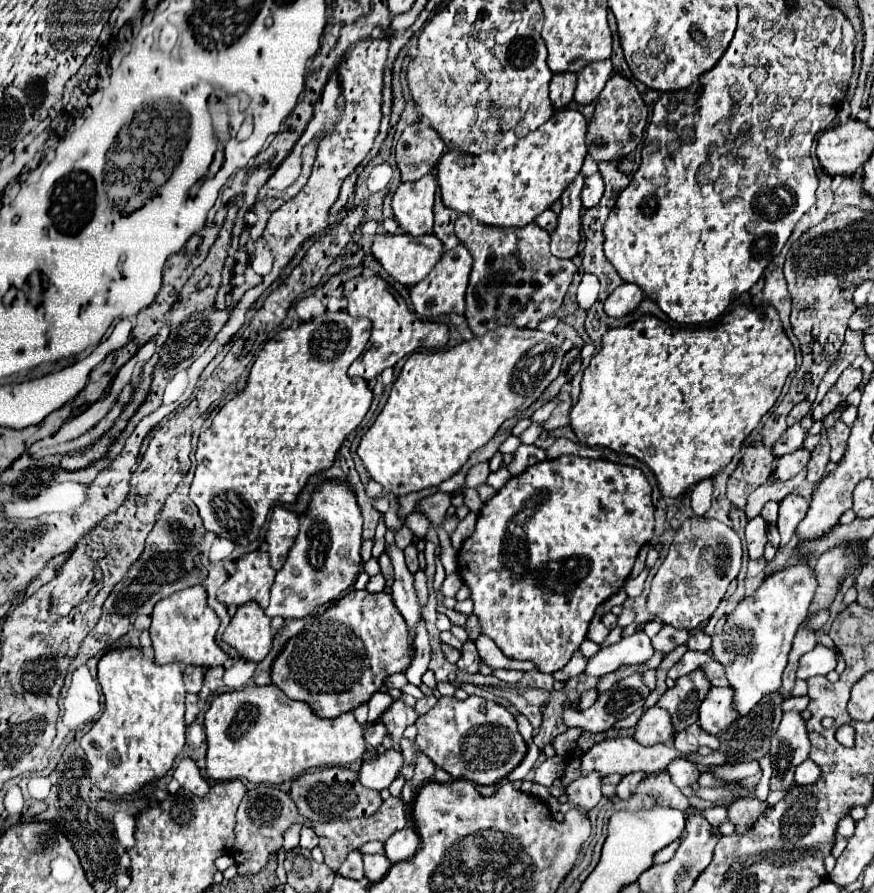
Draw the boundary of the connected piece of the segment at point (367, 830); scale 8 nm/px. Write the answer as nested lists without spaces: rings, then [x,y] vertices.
[[[391,796],[389,800],[383,802],[383,806],[379,808],[379,812],[375,812],[373,816],[367,816],[367,818],[355,818],[355,820],[347,820],[347,822],[327,822],[327,824],[313,824],[317,836],[321,838],[319,846],[323,850],[323,856],[325,856],[325,864],[337,872],[343,864],[343,860],[347,858],[349,852],[357,850],[359,846],[371,842],[371,840],[387,840],[395,830],[401,830],[403,826],[407,824],[407,816],[405,816],[405,804]]]

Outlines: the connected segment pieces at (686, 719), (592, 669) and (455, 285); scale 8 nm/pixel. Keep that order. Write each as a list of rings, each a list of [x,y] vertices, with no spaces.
[[[697,668],[689,672],[687,676],[681,676],[675,680],[675,686],[669,688],[657,702],[657,706],[665,708],[675,724],[675,732],[683,730],[685,726],[697,722],[697,710],[707,696],[711,684],[703,672],[703,668]]]
[[[637,630],[633,636],[621,638],[617,644],[603,648],[593,658],[589,658],[585,674],[601,678],[605,674],[615,672],[621,666],[643,664],[651,660],[653,654],[655,650],[651,646],[651,638],[643,630]]]
[[[459,244],[453,250],[445,252],[443,258],[435,264],[435,268],[419,284],[415,284],[411,288],[411,302],[413,302],[413,310],[417,312],[417,316],[419,318],[437,318],[441,314],[451,314],[451,312],[463,314],[465,290],[467,290],[471,266],[473,266],[473,258],[471,258],[471,252],[467,250],[467,246]]]

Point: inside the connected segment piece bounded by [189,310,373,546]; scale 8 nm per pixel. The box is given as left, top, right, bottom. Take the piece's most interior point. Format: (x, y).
(299, 404)

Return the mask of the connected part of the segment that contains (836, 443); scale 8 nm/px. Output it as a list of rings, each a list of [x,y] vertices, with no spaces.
[[[837,420],[835,426],[827,430],[827,438],[829,438],[829,444],[831,444],[831,460],[833,462],[839,462],[843,458],[849,432],[851,432],[851,428],[843,420]]]

